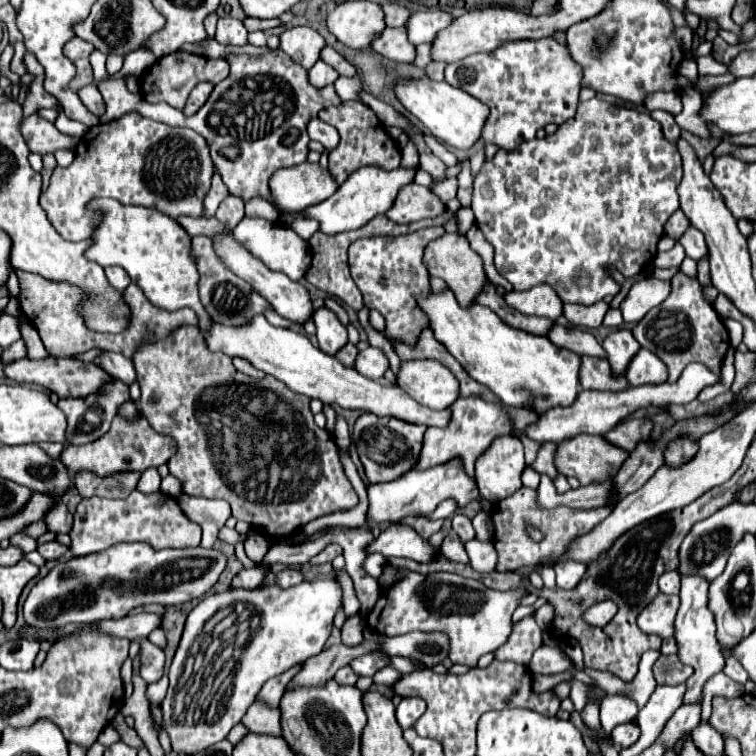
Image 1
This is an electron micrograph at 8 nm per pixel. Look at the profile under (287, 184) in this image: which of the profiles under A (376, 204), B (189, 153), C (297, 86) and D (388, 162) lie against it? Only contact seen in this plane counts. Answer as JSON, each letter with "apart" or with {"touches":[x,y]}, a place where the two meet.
{"A":{"touches":[317,202]},"B":"apart","C":{"touches":[274,171]},"D":{"touches":[332,177]}}

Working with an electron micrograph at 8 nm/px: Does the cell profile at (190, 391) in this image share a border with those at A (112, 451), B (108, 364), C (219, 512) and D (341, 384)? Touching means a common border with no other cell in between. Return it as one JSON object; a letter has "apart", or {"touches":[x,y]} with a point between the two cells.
{"A":{"touches":[161,433]},"B":{"touches":[134,369]},"C":{"touches":[210,498]},"D":{"touches":[288,386]}}

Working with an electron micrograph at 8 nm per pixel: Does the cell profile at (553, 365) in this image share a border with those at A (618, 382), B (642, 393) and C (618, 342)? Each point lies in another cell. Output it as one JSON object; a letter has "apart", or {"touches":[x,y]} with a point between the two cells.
{"A":{"touches":[578,374]},"B":{"touches":[561,406]},"C":"apart"}

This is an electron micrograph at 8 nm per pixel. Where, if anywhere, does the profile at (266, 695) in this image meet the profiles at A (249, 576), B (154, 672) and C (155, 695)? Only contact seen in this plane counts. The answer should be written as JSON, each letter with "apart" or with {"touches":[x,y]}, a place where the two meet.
{"A":"apart","B":"apart","C":"apart"}

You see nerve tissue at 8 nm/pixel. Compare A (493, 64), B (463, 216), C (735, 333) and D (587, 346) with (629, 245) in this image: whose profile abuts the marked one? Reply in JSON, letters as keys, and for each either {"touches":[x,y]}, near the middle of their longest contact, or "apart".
{"A":{"touches":[518,145]},"B":{"touches":[474,214]},"C":"apart","D":"apart"}

